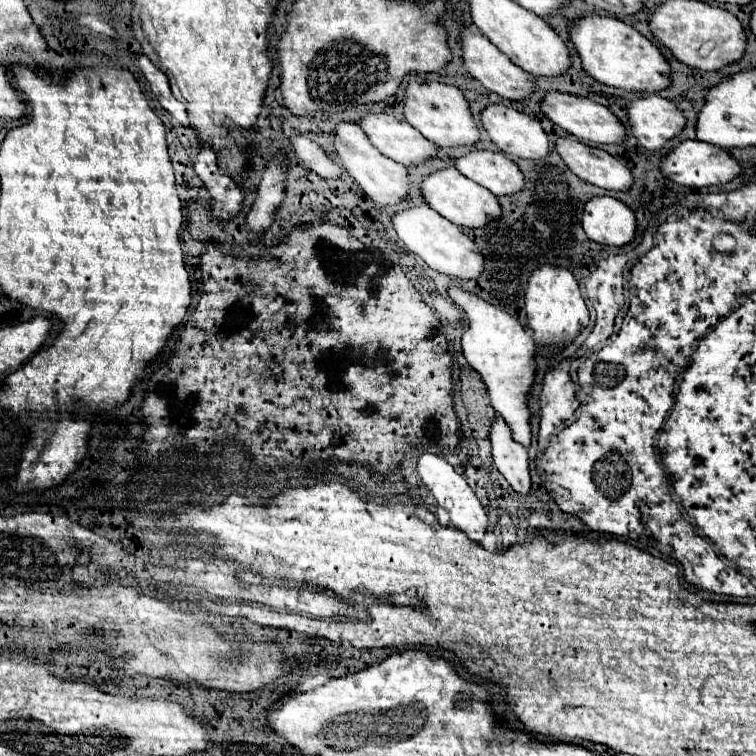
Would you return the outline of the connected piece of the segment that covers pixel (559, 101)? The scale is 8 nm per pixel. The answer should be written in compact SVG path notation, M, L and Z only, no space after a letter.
M549 92L545 94L545 100L541 104L543 114L555 122L557 126L561 126L565 132L569 132L575 138L581 140L589 140L593 144L621 144L627 136L623 124L619 122L619 118L609 112L609 108L589 100L589 98L579 98L579 96L571 96L571 94L561 94L561 92Z

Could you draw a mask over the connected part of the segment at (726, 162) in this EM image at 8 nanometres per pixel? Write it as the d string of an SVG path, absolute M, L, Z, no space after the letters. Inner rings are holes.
M685 140L667 158L663 158L663 174L681 186L705 188L705 186L719 186L731 182L735 176L741 174L741 164L735 162L735 158L729 152L717 146L703 144L699 140Z

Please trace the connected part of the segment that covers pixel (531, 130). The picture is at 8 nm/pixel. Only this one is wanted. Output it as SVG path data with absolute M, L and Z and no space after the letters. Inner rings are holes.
M503 104L487 106L481 114L481 124L487 130L487 134L491 136L491 140L499 146L499 150L503 150L509 156L527 158L527 160L541 160L541 158L547 158L549 152L551 152L549 136L541 128L541 122L527 116L527 114L517 112L515 108L509 108L509 106L503 106Z

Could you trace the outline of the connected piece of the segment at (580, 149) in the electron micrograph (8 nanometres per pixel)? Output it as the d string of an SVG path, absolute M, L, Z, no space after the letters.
M557 138L557 154L585 182L603 190L629 192L633 186L631 170L601 148L587 146L573 138Z

